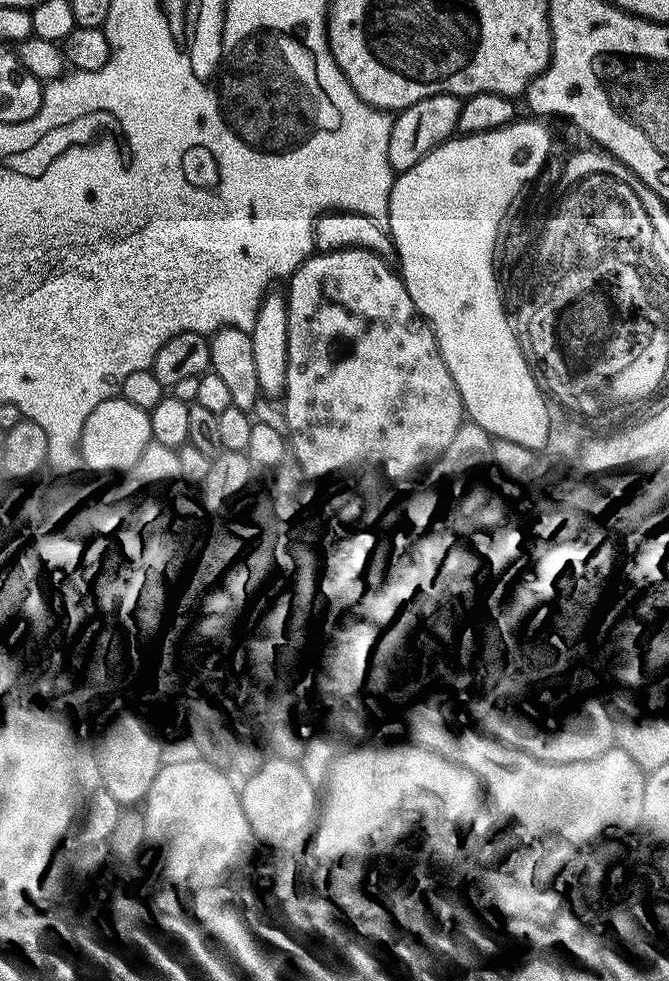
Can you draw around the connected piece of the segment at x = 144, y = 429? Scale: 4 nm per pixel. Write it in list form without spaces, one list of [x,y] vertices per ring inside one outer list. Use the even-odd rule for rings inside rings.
[[[109,398],[102,401],[92,411],[90,418],[86,418],[86,426],[82,430],[82,438],[80,439],[80,453],[84,459],[85,469],[91,470],[93,468],[96,471],[93,473],[120,474],[116,472],[124,472],[124,474],[128,474],[138,462],[138,458],[142,458],[142,450],[146,450],[146,446],[150,443],[153,443],[153,436],[149,413],[123,398]]]

